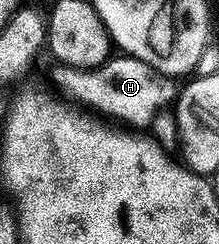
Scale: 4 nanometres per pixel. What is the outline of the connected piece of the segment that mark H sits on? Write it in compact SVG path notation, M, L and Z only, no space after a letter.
M110 57L102 66L97 66L93 70L76 70L74 66L58 65L53 78L57 81L59 89L70 94L68 97L74 103L98 115L106 114L101 115L106 119L118 118L121 121L118 123L129 128L148 127L154 118L168 107L165 105L168 102L170 105L176 99L179 93L178 83L173 83L176 81L172 77L157 73L137 58L117 57L121 58Z

